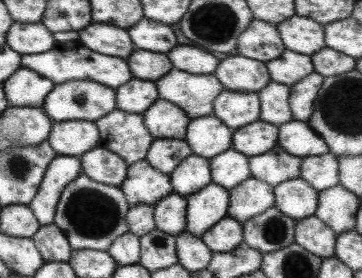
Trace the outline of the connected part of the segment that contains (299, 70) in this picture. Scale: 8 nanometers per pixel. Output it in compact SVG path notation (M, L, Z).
M284 50L278 58L265 62L265 67L270 81L287 87L313 71L310 55L290 52L290 50Z

